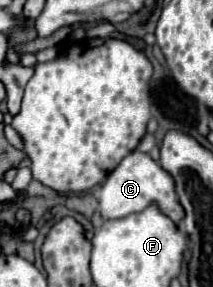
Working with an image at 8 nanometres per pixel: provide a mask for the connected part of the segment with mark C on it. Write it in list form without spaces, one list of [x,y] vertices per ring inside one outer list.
[[[133,150],[109,174],[105,186],[101,188],[99,212],[103,218],[125,218],[127,214],[145,210],[151,204],[159,206],[159,210],[163,210],[163,214],[167,214],[167,218],[171,218],[175,222],[175,226],[181,226],[183,206],[179,206],[179,198],[175,194],[175,182],[171,178],[171,174],[167,174],[167,170],[163,170],[149,154]]]

